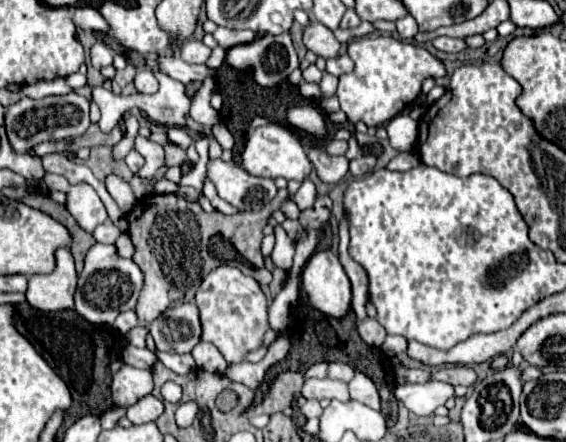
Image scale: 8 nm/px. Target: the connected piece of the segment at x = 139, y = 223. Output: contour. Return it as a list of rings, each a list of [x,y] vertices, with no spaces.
[[[284,187],[278,191],[270,207],[236,215],[224,215],[218,211],[206,213],[198,203],[186,201],[180,195],[150,195],[150,199],[140,199],[128,213],[128,235],[136,247],[132,259],[144,273],[144,289],[136,303],[140,323],[148,325],[166,309],[178,303],[190,303],[202,277],[220,263],[238,267],[244,275],[256,279],[260,285],[268,285],[272,281],[272,273],[264,267],[260,253],[260,241],[264,237],[262,229],[272,211],[278,211],[288,197],[290,193]]]

